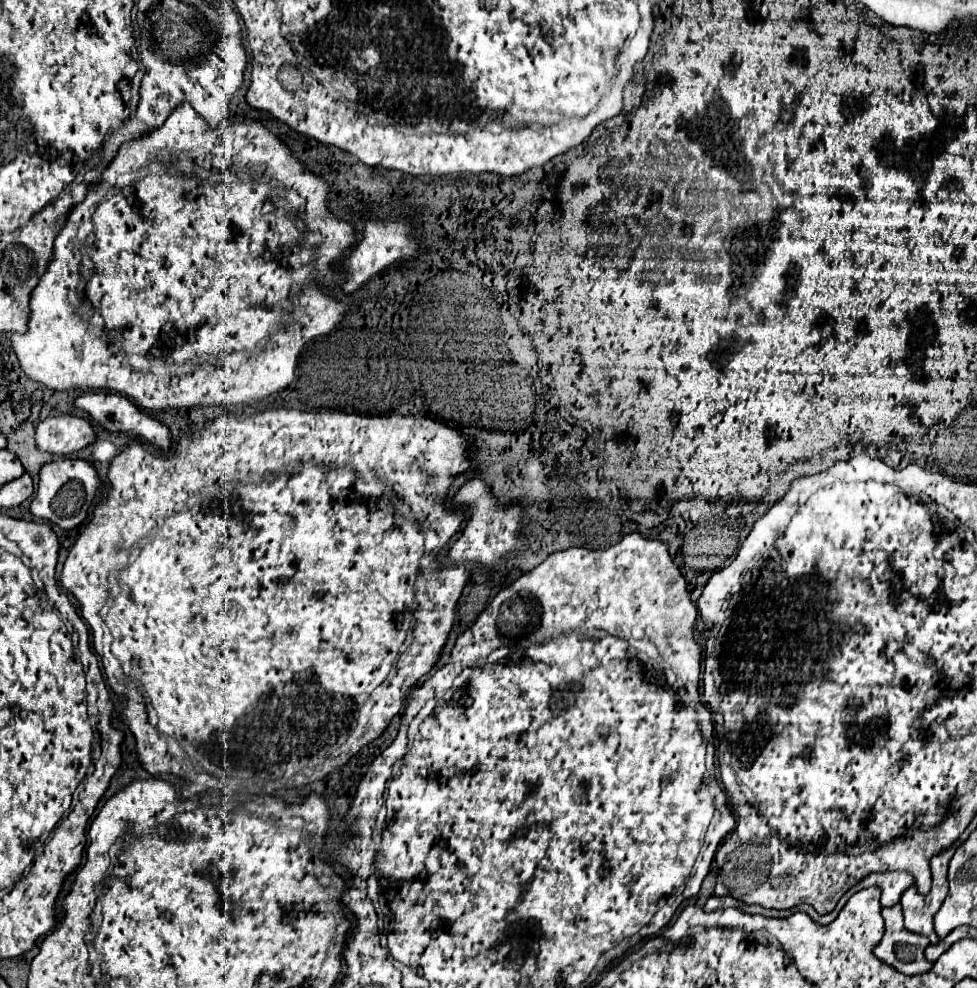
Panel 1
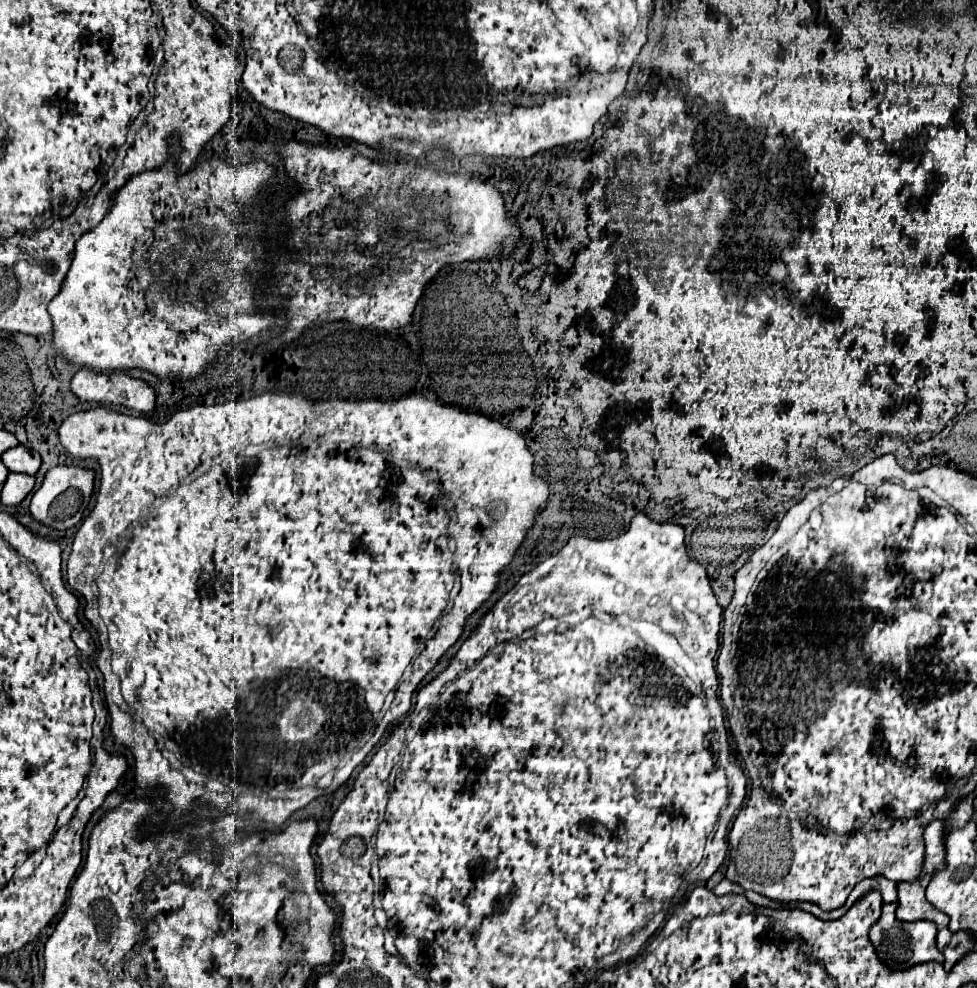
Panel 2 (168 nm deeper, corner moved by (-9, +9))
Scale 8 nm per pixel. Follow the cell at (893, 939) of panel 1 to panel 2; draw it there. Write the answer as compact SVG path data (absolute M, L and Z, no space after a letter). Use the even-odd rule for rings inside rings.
M896 902L894 904L884 904L882 906L882 916L880 920L870 928L870 940L876 946L876 952L882 962L886 962L892 968L910 968L916 964L924 962L942 962L944 956L936 948L936 924L928 920L918 920L918 922L900 922L896 918Z

